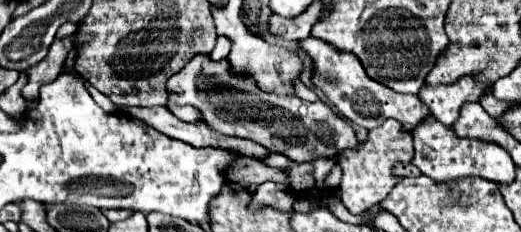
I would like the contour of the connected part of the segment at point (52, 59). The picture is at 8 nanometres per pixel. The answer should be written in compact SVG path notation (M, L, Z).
M73 36L63 38L63 40L57 38L53 42L53 46L49 48L47 58L25 70L27 72L27 84L23 86L21 96L27 102L35 102L39 98L39 88L47 82L53 82L61 74L61 66L63 66L71 48L73 48Z

